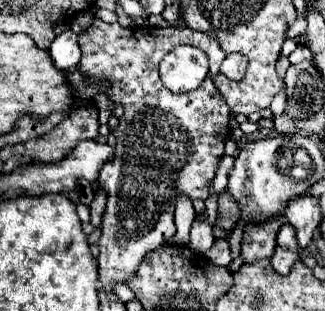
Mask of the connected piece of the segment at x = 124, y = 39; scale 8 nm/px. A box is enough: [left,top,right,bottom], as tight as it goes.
[79,20,229,294]

